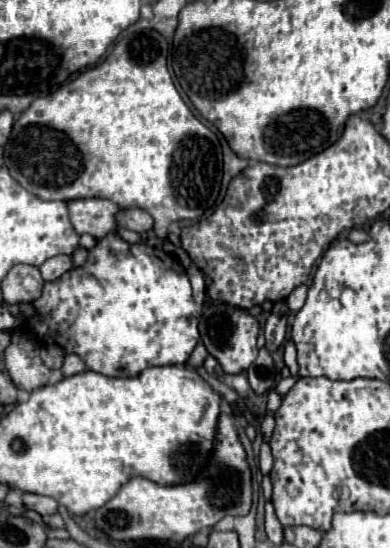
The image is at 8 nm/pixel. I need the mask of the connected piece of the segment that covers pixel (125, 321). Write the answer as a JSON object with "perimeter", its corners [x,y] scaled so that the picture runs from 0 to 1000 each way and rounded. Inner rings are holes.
{"perimeter":[[[279,423],[274,431],[254,434],[228,456],[213,485],[182,489],[136,515],[115,515],[105,540],[85,551],[85,562],[90,569],[69,599],[85,606],[95,624],[105,620],[105,628],[121,628],[126,609],[167,646],[197,646],[213,653],[223,675],[285,690],[336,690],[387,668],[469,664],[510,624],[505,591],[515,558],[490,540],[490,518],[474,489],[428,460],[377,445],[331,445],[305,434],[300,423]]]}

